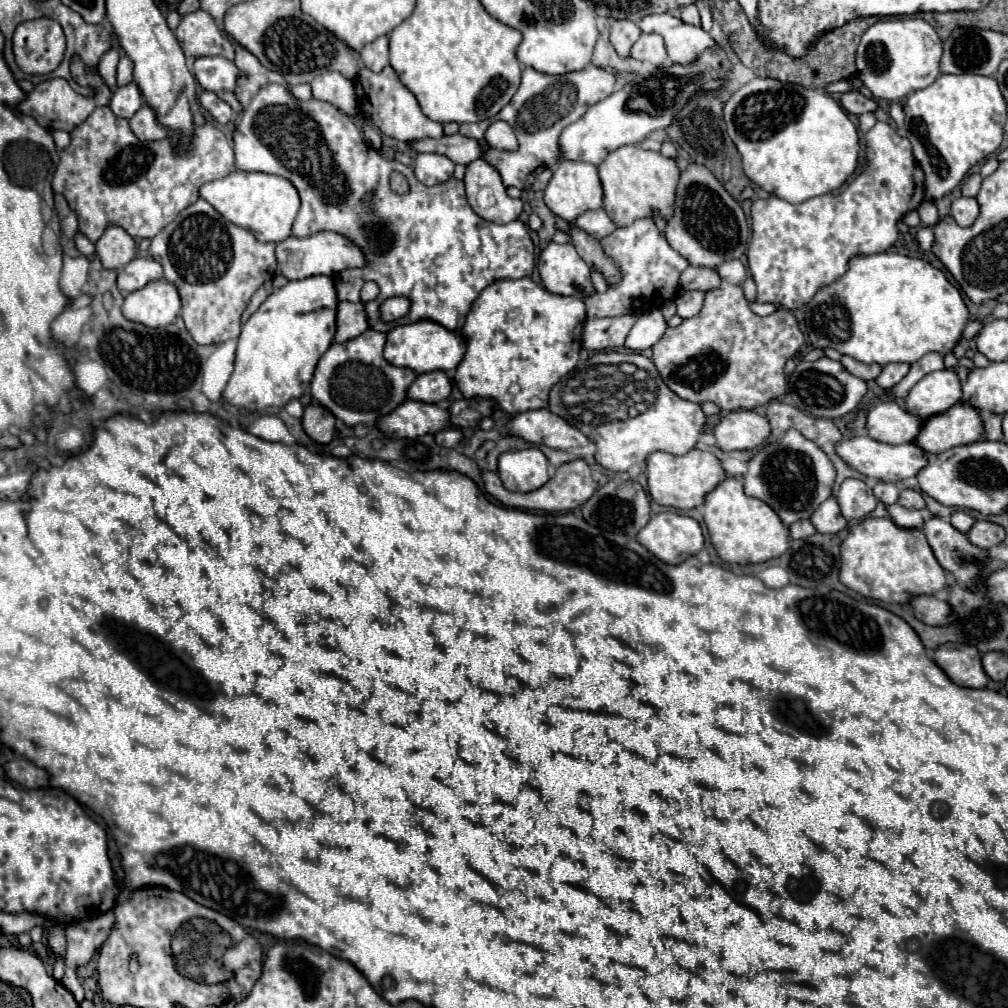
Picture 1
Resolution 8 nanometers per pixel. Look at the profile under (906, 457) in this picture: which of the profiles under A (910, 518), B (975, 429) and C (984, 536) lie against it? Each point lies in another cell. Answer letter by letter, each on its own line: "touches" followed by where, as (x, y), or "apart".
A: apart
B: touches (920, 447)
C: apart

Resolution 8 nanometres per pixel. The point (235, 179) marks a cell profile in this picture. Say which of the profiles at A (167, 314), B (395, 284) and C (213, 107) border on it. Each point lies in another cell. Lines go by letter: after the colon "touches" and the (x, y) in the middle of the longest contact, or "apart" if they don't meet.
A: apart
B: touches (285, 179)
C: apart

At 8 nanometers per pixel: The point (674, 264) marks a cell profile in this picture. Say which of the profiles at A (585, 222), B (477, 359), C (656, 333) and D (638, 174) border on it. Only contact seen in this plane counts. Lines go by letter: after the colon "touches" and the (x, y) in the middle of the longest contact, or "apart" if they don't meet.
A: touches (608, 233)
B: touches (585, 308)
C: touches (649, 308)
D: touches (634, 221)

